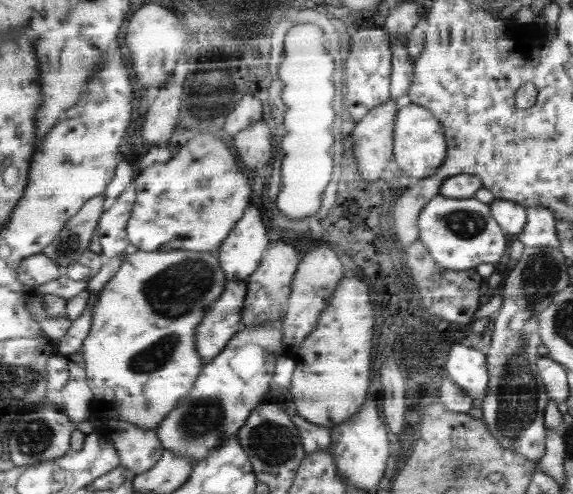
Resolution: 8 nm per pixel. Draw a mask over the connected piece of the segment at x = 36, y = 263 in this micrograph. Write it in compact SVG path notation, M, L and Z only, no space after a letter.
M41 253L25 259L19 267L19 278L30 290L59 279L65 270L51 256Z

